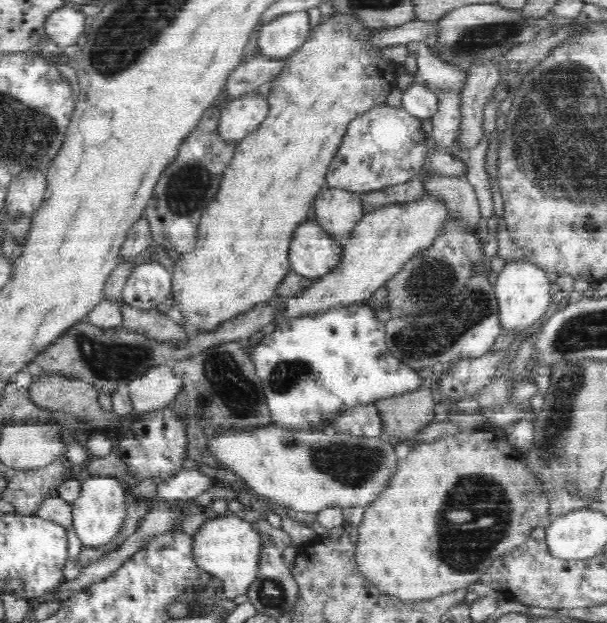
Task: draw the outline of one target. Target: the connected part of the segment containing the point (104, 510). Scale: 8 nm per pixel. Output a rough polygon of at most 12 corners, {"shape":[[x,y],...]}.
{"shape":[[82,476],[71,504],[83,547],[104,547],[127,516],[127,485]]}

